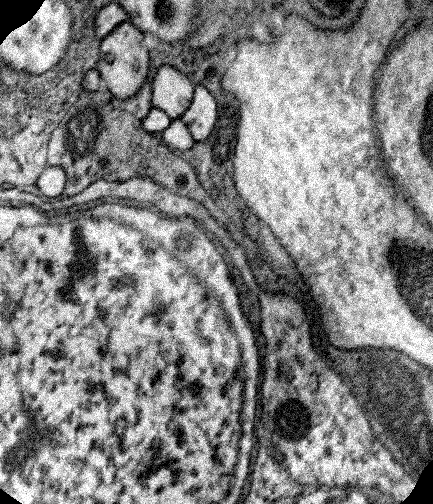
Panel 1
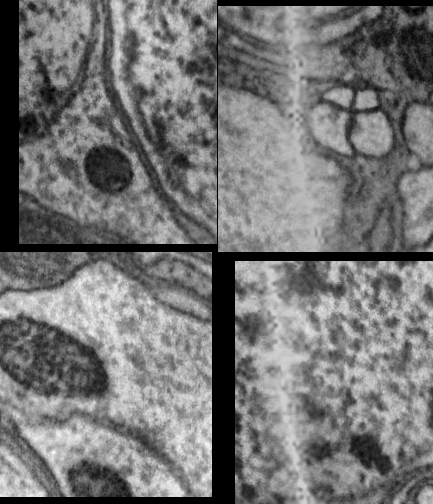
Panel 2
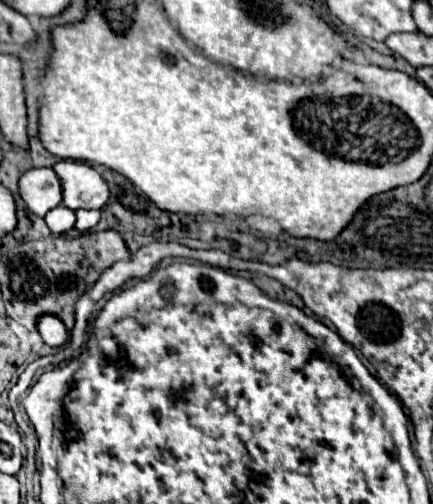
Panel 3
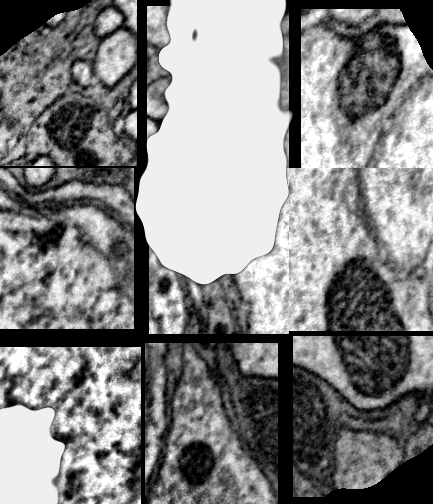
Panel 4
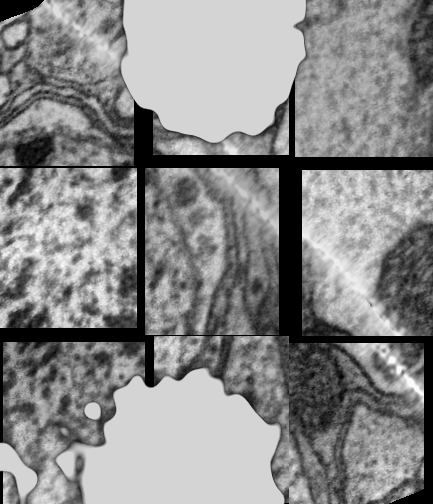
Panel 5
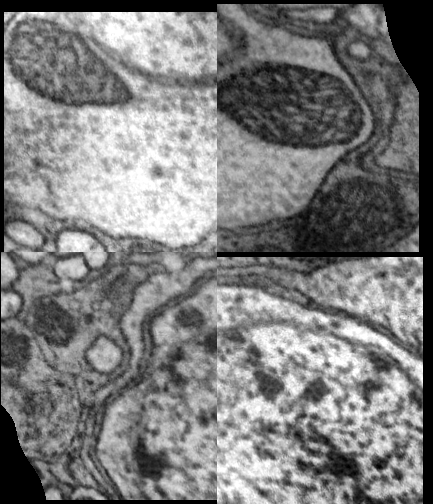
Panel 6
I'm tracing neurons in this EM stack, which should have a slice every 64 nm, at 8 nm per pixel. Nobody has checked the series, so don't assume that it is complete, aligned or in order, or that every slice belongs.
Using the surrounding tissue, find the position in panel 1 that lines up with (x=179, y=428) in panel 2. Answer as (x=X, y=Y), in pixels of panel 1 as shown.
(x=349, y=150)

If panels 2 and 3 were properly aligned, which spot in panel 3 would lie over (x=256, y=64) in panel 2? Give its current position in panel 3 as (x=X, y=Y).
(x=184, y=239)

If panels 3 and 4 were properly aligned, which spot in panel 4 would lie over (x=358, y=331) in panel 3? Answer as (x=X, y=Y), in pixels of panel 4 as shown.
(x=179, y=450)

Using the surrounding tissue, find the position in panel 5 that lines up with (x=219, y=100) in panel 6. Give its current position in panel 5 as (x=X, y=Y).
(x=420, y=216)

